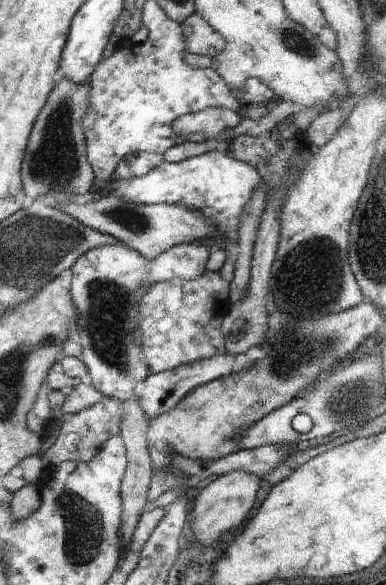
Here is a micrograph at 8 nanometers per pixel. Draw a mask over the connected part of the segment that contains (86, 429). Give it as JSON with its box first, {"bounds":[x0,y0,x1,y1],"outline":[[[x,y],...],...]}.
{"bounds":[42,396,124,466],"outline":[[[103,396],[95,405],[67,417],[56,427],[56,433],[51,439],[47,453],[45,449],[42,454],[47,455],[47,459],[54,466],[66,461],[87,463],[99,453],[110,437],[120,433],[120,421],[124,412],[123,404],[115,398]]]}

